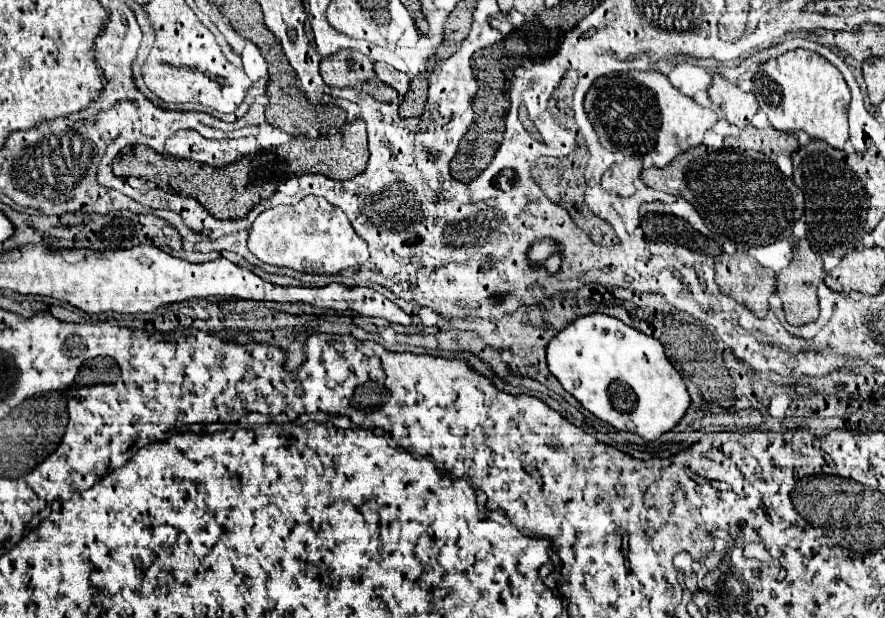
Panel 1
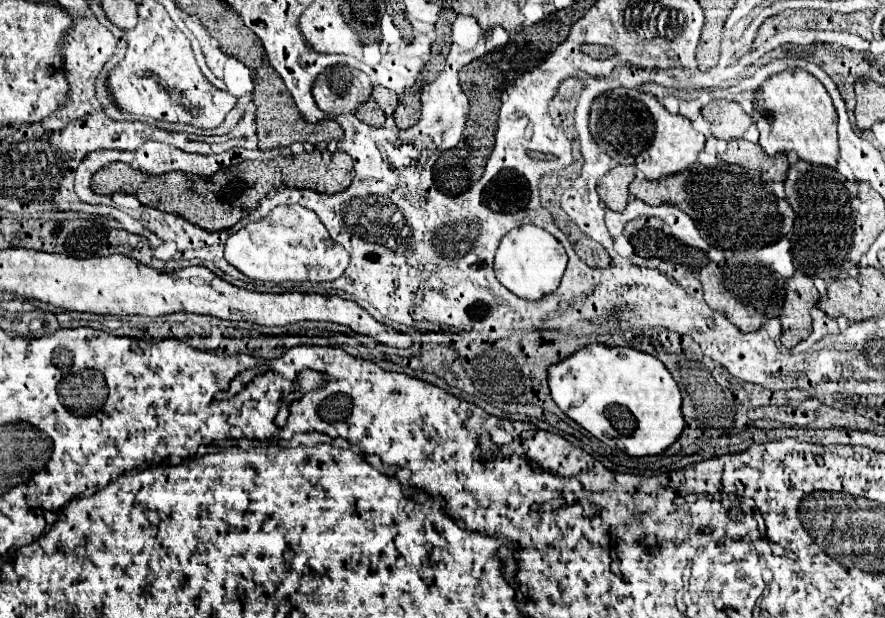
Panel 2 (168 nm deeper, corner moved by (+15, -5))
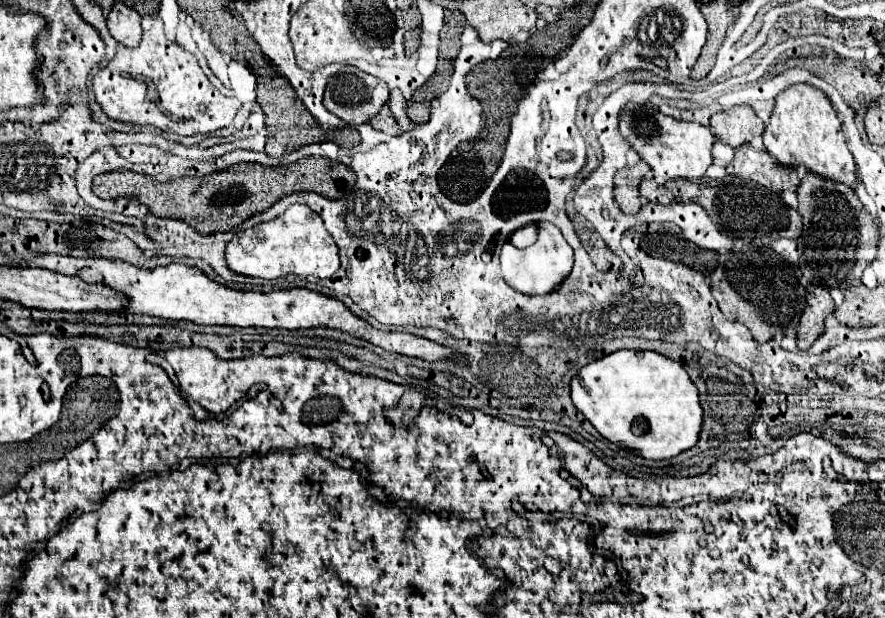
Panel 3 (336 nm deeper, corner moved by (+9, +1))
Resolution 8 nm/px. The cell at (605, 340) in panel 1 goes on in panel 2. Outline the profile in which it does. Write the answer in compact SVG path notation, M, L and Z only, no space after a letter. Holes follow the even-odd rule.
M582 346L574 354L548 366L548 386L552 392L552 400L568 418L576 420L582 428L586 428L592 436L600 440L616 440L616 446L630 456L648 456L664 452L684 428L684 418L680 412L682 396L666 366L652 354L628 346Z

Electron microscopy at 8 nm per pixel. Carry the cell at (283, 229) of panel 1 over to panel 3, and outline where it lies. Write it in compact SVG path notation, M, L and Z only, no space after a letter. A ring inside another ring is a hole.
M294 204L282 216L278 216L276 220L262 222L254 228L238 232L226 246L226 264L236 274L252 276L252 278L266 278L266 280L280 278L280 276L288 274L298 276L308 276L310 274L310 276L316 276L316 278L330 278L340 268L340 258L338 258L338 248L336 248L332 236L328 234L328 230L322 224L322 218L318 214L312 214L312 210L308 206Z

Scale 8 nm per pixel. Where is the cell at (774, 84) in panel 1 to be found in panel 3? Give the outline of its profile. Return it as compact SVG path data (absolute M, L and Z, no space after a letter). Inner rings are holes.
M810 84L790 86L776 98L772 118L764 130L764 146L782 166L796 168L798 164L804 164L808 172L818 174L820 178L856 188L856 164L848 150L840 120L830 100Z

